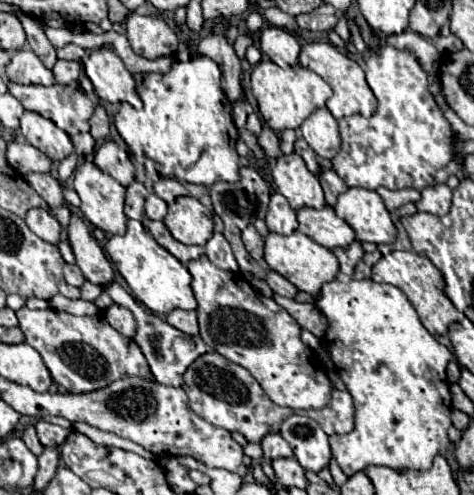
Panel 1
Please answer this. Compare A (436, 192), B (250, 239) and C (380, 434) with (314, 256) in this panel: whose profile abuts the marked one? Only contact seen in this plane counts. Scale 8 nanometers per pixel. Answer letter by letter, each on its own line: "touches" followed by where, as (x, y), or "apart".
A: apart
B: touches (263, 250)
C: touches (324, 283)

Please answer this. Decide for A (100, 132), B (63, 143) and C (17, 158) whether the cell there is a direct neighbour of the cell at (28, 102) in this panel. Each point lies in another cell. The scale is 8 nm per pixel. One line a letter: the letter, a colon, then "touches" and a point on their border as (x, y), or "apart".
A: touches (90, 117)
B: touches (50, 120)
C: apart

